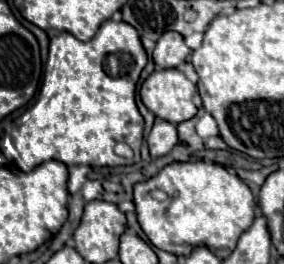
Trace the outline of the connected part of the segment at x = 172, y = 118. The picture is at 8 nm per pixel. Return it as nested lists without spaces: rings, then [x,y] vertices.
[[[178,68],[154,70],[140,88],[144,106],[154,116],[172,124],[190,120],[196,114],[196,106],[192,102],[194,94],[196,86]]]

